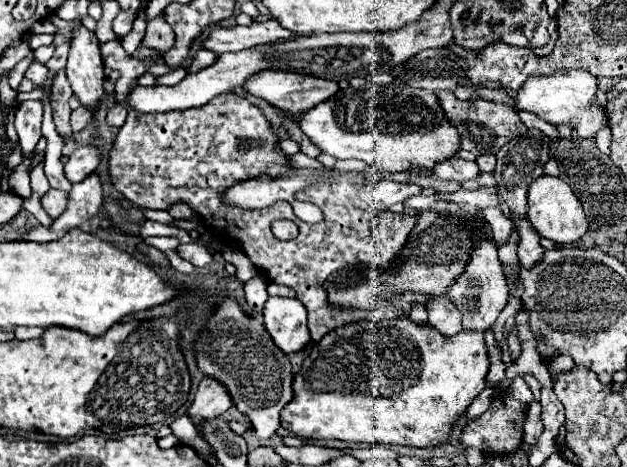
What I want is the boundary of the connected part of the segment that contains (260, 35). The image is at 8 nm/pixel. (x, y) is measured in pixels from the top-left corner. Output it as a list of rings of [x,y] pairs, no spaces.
[[[271,19],[263,23],[251,23],[249,27],[241,27],[241,25],[235,25],[231,29],[215,27],[207,37],[205,47],[221,55],[227,51],[241,51],[257,45],[275,43],[279,39],[295,39],[295,33],[287,31],[285,27],[281,27],[279,21]]]

